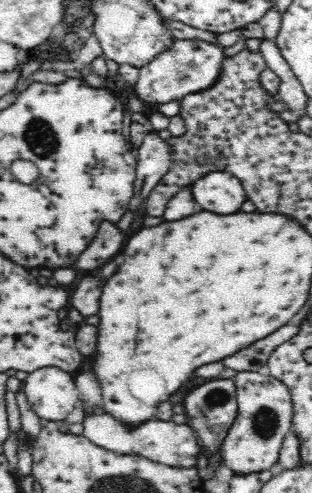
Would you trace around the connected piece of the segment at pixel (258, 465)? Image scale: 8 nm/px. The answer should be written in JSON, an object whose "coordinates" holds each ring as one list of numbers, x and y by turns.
{"coordinates":[[241,371,234,376,238,395,238,416,222,444,222,459,234,473,262,472,276,468,284,439,292,432,293,404,290,389,272,376]]}

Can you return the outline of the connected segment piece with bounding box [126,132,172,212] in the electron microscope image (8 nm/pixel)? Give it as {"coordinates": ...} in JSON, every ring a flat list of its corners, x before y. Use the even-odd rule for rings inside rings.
{"coordinates":[[148,133,139,147,136,178,133,182,134,196,127,202,126,210,138,212,140,204,148,198,150,191,167,174,172,158,169,155,169,145,160,138,158,133]]}

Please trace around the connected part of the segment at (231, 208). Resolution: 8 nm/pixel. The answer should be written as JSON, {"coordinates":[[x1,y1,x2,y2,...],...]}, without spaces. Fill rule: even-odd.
{"coordinates":[[210,172,193,184,194,196,204,210,236,212,247,199,242,181,230,172]]}

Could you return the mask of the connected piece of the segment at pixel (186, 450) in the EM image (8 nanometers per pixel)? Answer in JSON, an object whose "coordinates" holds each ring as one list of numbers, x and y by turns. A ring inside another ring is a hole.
{"coordinates":[[109,413,107,415,86,415,83,420,84,437,92,443,118,453,136,453,154,462,172,468,197,468,202,448,197,434,189,424,178,425,173,421,150,420,138,428,126,428]]}

